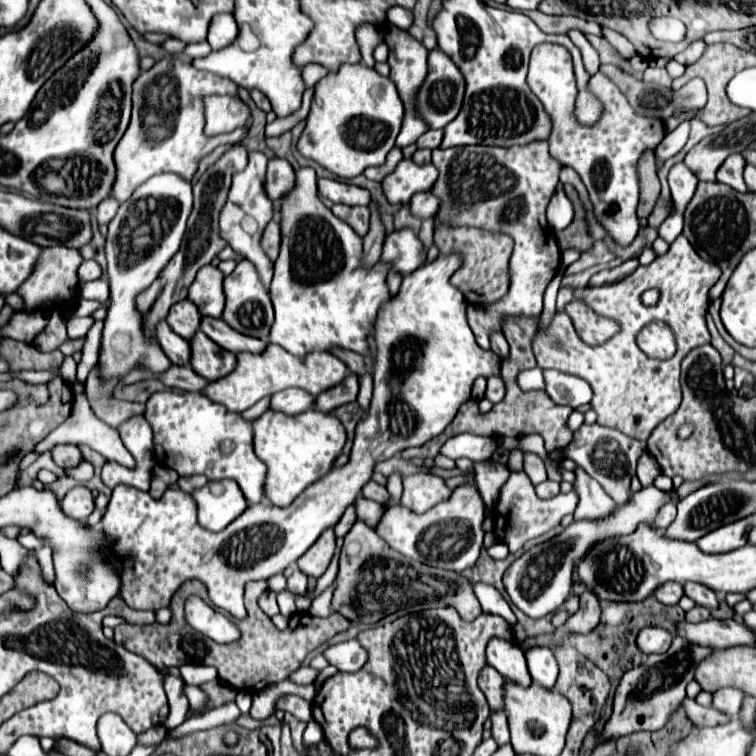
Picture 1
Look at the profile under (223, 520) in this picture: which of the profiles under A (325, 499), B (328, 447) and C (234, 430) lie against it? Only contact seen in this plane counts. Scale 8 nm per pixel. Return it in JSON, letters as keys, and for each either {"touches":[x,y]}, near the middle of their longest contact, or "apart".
{"A":{"touches":[210,529]},"B":"apart","C":{"touches":[236,484]}}

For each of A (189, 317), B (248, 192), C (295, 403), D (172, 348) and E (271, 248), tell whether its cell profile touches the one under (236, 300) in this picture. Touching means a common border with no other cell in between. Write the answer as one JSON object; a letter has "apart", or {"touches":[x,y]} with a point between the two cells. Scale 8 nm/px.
{"A":"apart","B":{"touches":[256,270]},"C":"apart","D":"apart","E":"apart"}

